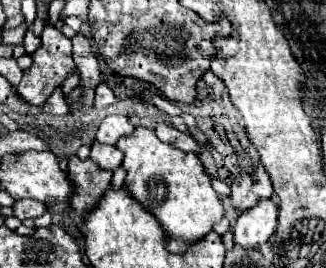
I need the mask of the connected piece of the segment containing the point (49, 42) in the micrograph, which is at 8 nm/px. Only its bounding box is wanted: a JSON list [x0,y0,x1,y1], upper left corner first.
[16,24,76,106]

